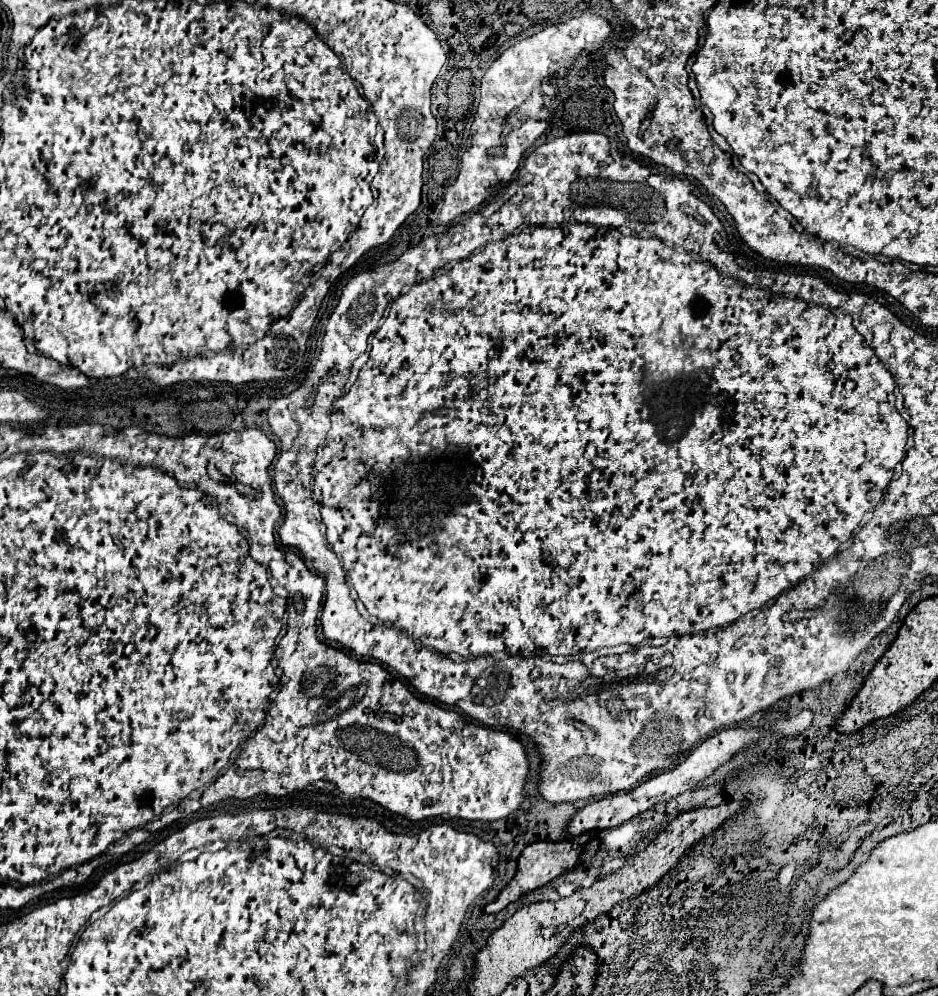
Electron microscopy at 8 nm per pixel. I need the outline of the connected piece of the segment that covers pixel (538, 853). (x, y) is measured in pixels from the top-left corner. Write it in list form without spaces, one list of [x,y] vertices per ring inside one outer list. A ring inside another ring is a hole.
[[[535,841],[535,843],[527,845],[523,849],[523,853],[519,855],[519,859],[517,859],[517,873],[515,873],[515,877],[507,883],[507,887],[499,893],[499,897],[493,903],[483,907],[483,913],[497,913],[497,911],[505,909],[507,903],[515,901],[523,893],[533,891],[533,889],[549,883],[557,875],[573,869],[577,859],[579,859],[579,851],[575,847],[571,847],[571,841],[557,841],[557,843],[555,841]]]

